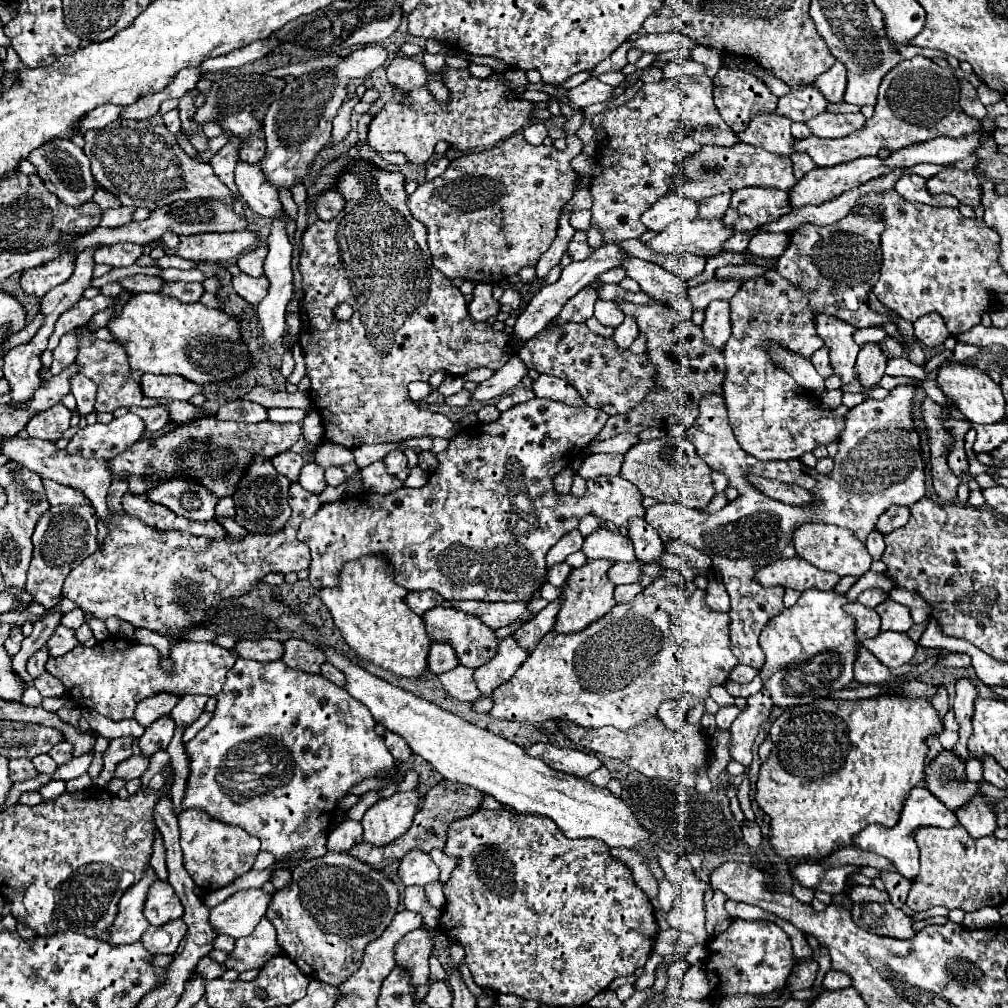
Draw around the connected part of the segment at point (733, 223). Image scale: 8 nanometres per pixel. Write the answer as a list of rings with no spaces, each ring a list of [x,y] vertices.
[[[742,188],[732,194],[722,222],[726,228],[732,228],[734,234],[752,232],[788,212],[788,192],[774,192],[772,188]]]

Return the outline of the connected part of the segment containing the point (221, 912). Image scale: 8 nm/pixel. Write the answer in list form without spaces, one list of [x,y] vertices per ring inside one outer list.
[[[242,890],[210,910],[210,926],[216,934],[242,938],[252,932],[266,914],[270,894],[262,890]]]

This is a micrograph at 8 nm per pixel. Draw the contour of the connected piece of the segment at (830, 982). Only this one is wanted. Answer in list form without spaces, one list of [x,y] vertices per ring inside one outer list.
[[[828,970],[824,976],[824,988],[834,992],[834,990],[842,990],[850,986],[850,978],[844,972],[836,972],[836,970]]]

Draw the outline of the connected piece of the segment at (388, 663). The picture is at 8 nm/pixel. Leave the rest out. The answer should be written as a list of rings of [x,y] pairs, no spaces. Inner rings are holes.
[[[364,556],[356,562],[348,562],[340,572],[340,584],[330,590],[324,588],[320,596],[346,644],[362,656],[364,662],[408,680],[424,680],[432,640],[422,618],[406,608],[406,590],[392,580],[392,568],[384,556]]]

